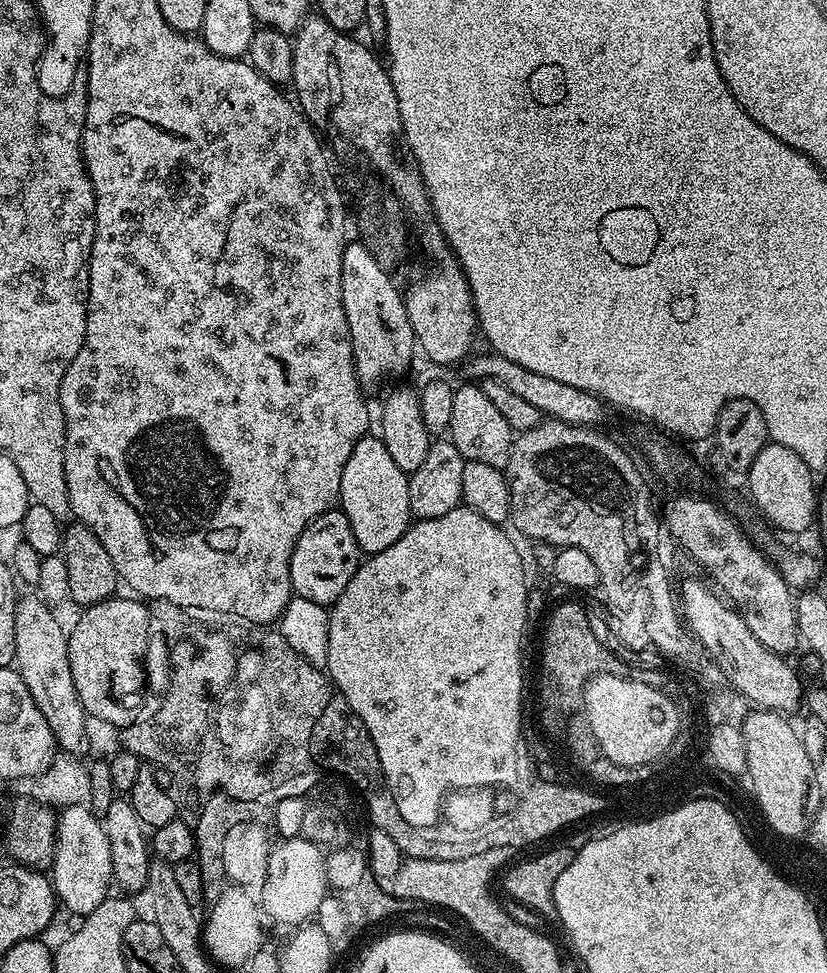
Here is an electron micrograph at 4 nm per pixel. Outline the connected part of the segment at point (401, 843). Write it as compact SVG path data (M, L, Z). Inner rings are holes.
M336 694L330 702L326 702L326 710L322 710L322 718L314 722L314 730L310 734L310 750L321 769L328 772L337 772L340 776L345 776L358 791L364 795L364 804L368 807L368 816L372 819L372 828L382 834L387 834L398 846L401 854L409 860L426 858L427 860L457 860L466 858L464 852L468 848L456 848L456 844L438 844L434 848L436 852L430 852L430 838L426 838L402 814L398 814L398 806L394 798L389 794L384 783L384 773L380 771L380 759L378 750L362 718L358 716L347 704L344 697Z

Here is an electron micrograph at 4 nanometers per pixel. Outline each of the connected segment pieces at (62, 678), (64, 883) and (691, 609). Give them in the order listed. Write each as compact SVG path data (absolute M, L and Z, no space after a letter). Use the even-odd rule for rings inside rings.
M32 596L21 597L15 606L13 665L48 722L59 749L79 755L88 744L88 715L78 698L70 671L67 631L61 628L55 611L39 597Z
M87 803L61 807L56 818L56 849L52 851L50 865L52 891L65 913L81 918L88 916L103 900L108 899L113 887L110 842L101 817Z
M707 583L704 584L688 584L679 589L678 604L686 617L687 631L720 668L723 679L728 679L745 696L743 699L749 705L760 710L792 714L800 704L800 680L788 665L789 661L766 650L766 646L750 634L750 626L746 626L740 613L725 603Z

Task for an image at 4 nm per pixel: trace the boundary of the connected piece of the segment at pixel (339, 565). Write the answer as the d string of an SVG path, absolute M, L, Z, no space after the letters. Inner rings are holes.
M329 510L323 512L319 518L308 525L308 529L298 538L290 558L290 582L292 591L297 596L306 598L310 602L318 602L321 606L331 606L346 590L346 582L354 578L356 569L362 563L362 553L358 542L354 538L354 530L350 530L350 522L343 510Z

